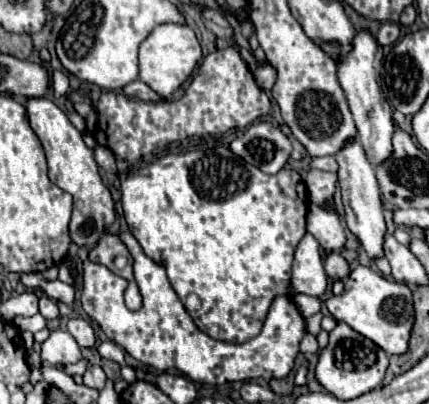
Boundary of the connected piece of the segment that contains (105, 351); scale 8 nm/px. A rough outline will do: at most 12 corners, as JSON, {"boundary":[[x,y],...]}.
{"boundary":[[103,342],[99,354],[125,364],[125,350],[115,342]]}

